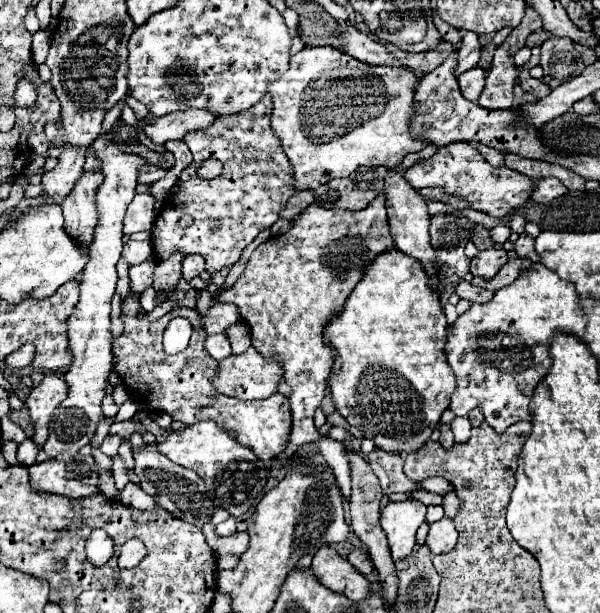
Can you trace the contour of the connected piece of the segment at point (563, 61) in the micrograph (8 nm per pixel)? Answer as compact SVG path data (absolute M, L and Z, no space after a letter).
M552 36L542 44L542 62L544 82L550 88L556 88L560 82L578 76L584 70L582 58L574 50L574 42L566 36Z

